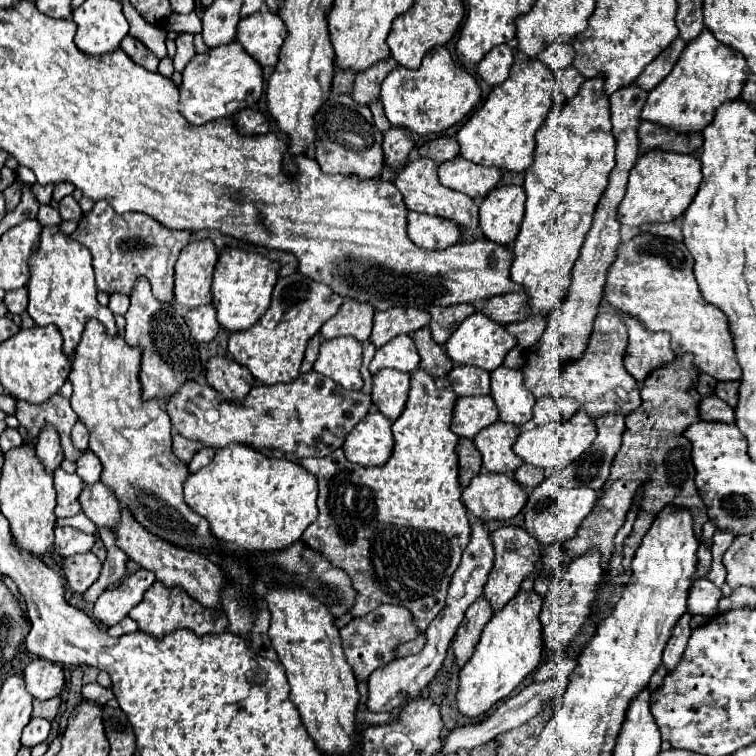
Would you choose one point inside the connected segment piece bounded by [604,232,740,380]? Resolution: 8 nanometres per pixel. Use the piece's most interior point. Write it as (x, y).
(651, 279)

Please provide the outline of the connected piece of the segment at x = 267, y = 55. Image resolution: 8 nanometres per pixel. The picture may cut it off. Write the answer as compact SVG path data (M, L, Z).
M272 12L250 14L242 18L236 28L236 40L262 68L274 68L284 36L286 26Z

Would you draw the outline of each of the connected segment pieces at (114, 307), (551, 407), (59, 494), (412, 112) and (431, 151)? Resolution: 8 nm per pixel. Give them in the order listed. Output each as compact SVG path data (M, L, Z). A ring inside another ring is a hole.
M110 294L110 304L108 304L108 308L110 308L114 314L124 314L124 312L128 310L128 304L130 304L128 296L124 296L124 294Z
M614 310L600 312L596 316L594 330L590 334L590 342L588 342L588 350L586 350L586 352L594 352L594 356L592 358L584 356L576 364L568 364L564 368L562 378L558 380L558 384L554 384L552 396L544 396L544 398L536 400L534 418L532 418L534 424L556 422L556 420L560 420L560 414L562 414L562 420L570 420L582 408L588 412L590 418L598 418L598 416L604 416L610 412L626 416L632 410L636 410L640 404L638 382L624 368L626 348L628 348L628 330L626 330L624 322L620 320L618 312L614 312ZM552 398L556 400L558 408Z
M62 468L54 470L54 488L56 488L56 508L54 514L58 518L76 516L80 512L78 492L82 490L84 482L78 474L68 474Z
M438 46L424 56L418 70L396 66L382 82L380 100L384 106L384 114L392 126L408 128L410 132L428 136L448 130L450 126L458 124L468 112L472 112L480 102L480 86L466 70L462 70L452 60L444 46Z
M440 136L440 138L434 138L434 140L426 142L424 146L420 146L420 148L418 148L418 154L420 154L422 158L434 160L436 164L442 164L442 162L446 162L446 160L454 160L454 158L460 154L460 148L458 148L456 138Z

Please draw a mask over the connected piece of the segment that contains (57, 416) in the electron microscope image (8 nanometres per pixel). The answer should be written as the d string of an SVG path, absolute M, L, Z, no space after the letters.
M60 394L50 396L44 404L30 404L26 400L16 400L16 414L14 416L18 418L20 426L24 426L28 430L28 434L32 438L38 436L42 426L54 424L60 434L66 460L74 462L82 454L82 452L74 452L74 446L70 444L70 430L78 422L78 416L72 410L70 402L66 398L62 398Z

